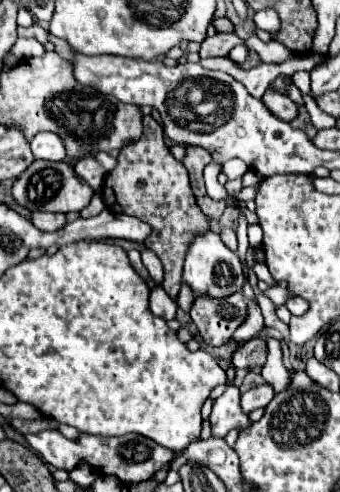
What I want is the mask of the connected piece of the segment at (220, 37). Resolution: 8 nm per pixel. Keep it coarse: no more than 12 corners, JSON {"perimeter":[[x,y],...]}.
{"perimeter":[[232,32],[207,36],[200,58],[228,56],[242,40]]}

